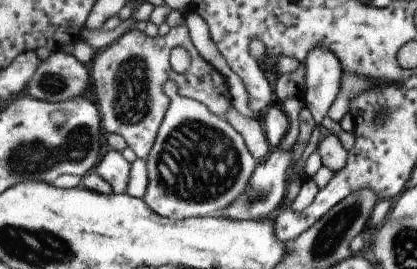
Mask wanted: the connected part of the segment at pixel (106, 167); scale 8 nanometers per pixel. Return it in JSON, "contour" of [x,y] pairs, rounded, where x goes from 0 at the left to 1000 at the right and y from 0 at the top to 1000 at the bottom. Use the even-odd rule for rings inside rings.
{"contour":[[[285,558],[257,565],[233,625],[233,639],[271,691],[276,721],[305,721],[314,684],[314,632],[319,610],[309,610],[309,595]]]}

